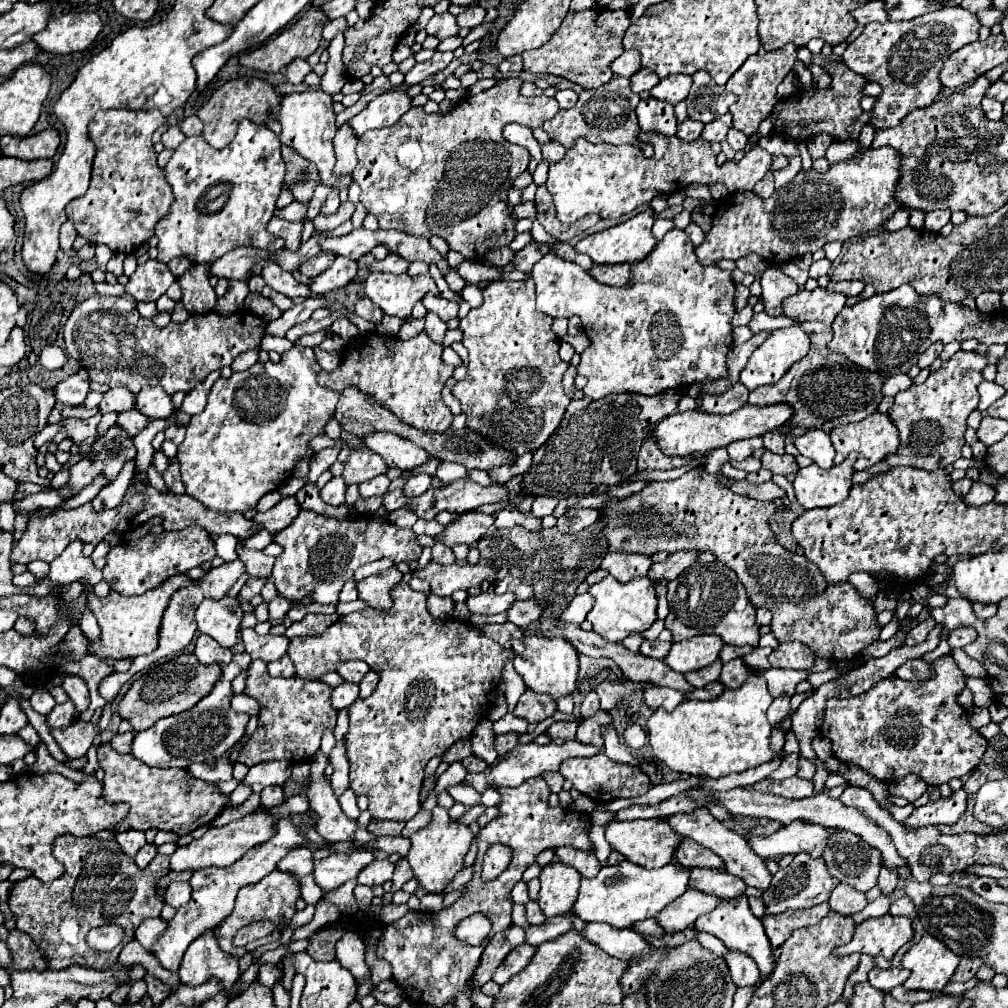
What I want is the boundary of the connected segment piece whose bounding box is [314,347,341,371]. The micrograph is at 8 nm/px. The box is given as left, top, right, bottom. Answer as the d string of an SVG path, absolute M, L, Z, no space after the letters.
M314 347L314 351L316 351L316 357L318 357L320 365L324 367L324 371L332 371L332 369L336 369L340 364L340 356L326 352L320 349L320 347Z

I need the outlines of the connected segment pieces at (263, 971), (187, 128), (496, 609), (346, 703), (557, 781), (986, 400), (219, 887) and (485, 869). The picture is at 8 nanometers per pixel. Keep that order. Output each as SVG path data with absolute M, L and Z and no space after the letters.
M270 963L262 965L260 971L258 971L258 983L260 983L260 985L266 985L266 987L270 987L270 989L274 989L274 985L276 985L282 977L284 977L284 971L278 969L276 965L270 965Z
M192 115L192 117L184 119L184 121L182 121L182 125L180 125L180 129L184 131L184 135L186 135L186 137L202 135L202 123L198 121L198 117L196 117L196 115Z
M480 593L480 595L470 595L466 599L468 611L480 613L480 615L496 615L496 613L504 613L514 601L512 593L504 593L504 595L496 595L496 593Z
M344 683L344 685L338 685L332 693L332 705L334 709L346 709L350 707L360 695L360 687L356 683Z
M556 771L556 773L542 773L544 781L550 785L550 791L554 793L560 793L562 791L562 783L564 783L564 777Z
M982 381L978 385L978 393L980 393L978 411L986 411L992 405L992 401L998 401L1000 397L1004 397L1004 389L996 383L990 383L990 381Z
M306 811L302 813L304 823L302 825L294 825L292 817L284 817L278 819L276 823L276 833L266 841L260 843L252 849L248 849L242 859L238 859L234 865L230 867L208 867L208 869L200 869L192 875L190 885L192 885L192 895L188 905L180 907L178 913L174 915L174 919L168 921L168 929L164 931L164 935L160 937L160 941L152 947L152 953L158 957L158 961L162 963L162 967L170 969L170 971L178 971L180 961L184 957L184 951L188 949L188 945L200 937L200 933L204 933L210 927L216 927L222 923L224 917L228 917L228 913L232 913L234 907L234 899L240 887L244 885L252 885L260 879L264 879L268 873L272 873L278 865L278 861L282 857L286 857L290 851L294 851L298 845L302 845L306 841L304 829L312 829L316 825L316 813Z
M504 843L490 845L482 863L482 881L492 881L500 877L500 873L508 869L510 861L512 861L512 849L508 845Z

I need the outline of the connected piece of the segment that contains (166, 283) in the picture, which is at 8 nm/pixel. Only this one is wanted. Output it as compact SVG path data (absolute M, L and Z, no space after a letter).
M148 259L146 263L138 265L136 273L130 277L126 293L130 293L136 301L156 301L174 281L176 277L170 273L164 261Z

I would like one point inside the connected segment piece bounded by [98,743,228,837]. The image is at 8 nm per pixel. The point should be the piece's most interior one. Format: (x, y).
(171, 799)

